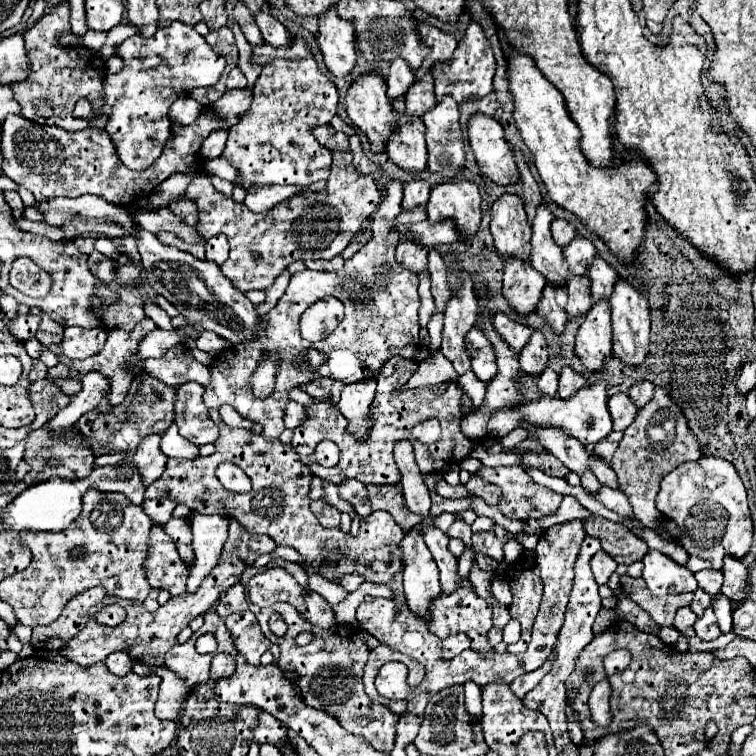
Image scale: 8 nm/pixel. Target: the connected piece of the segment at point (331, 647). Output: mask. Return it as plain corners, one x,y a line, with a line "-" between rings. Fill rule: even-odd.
249,565
243,571
240,583
245,587
245,595
250,611
257,618
257,621
263,631
263,635
271,641
271,643
279,643
281,647
281,655
277,665
283,671
295,671
297,673
297,687
301,691
303,701
313,707
313,709
321,709
325,713
329,713
331,717
335,717
339,721
339,725
343,725
349,733
357,733
363,735
377,751
383,751
385,755
391,753
393,749
393,739
395,739
395,725
399,721
397,715
393,715
389,709
385,709
383,705
375,703
363,689
363,667
367,663
369,657
369,647
361,641
357,629
353,627
335,627
333,631
323,631
321,627
311,625
309,621
305,621
297,609
293,605
285,602
278,602
271,607
260,609
257,605
251,603
248,591
248,583
251,577
258,573
258,568
-
271,613
281,613
285,623
289,625
289,631
285,637
277,637
273,635
269,628
269,619
-
301,631
309,631
313,633
315,641
305,645
305,647
297,647
293,643
295,635

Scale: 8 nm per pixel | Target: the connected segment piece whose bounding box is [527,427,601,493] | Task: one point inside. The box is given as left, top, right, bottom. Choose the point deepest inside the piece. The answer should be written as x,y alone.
569,451

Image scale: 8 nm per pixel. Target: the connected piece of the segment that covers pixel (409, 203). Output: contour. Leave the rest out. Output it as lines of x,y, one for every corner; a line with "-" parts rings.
425,181
407,183
405,185
405,193
403,193
403,201
401,201
403,211
411,211
415,207
425,207
429,191
431,191
431,185
425,183

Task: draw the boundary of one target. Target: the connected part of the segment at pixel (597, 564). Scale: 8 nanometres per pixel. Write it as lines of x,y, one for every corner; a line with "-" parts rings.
597,551
595,557
591,559
591,569
593,569
593,575
595,575
595,581
597,585
605,585
611,577
611,573
617,569
617,563
603,551

